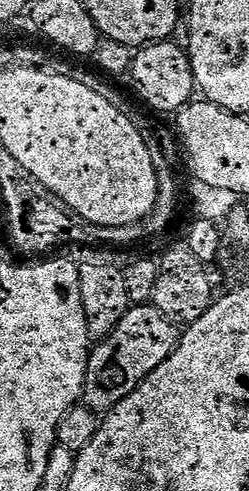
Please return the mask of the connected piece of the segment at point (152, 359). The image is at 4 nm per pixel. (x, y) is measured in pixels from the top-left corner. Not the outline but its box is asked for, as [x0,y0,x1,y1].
[85,303,180,414]

